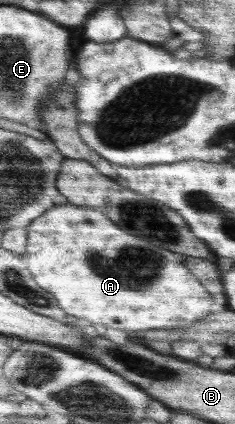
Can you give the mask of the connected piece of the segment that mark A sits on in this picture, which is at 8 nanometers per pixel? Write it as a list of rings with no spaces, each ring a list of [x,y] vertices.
[[[71,203],[56,206],[26,226],[26,231],[27,246],[22,257],[33,280],[57,298],[67,314],[91,322],[91,326],[102,324],[115,330],[145,332],[189,326],[214,312],[213,298],[200,280],[187,270],[182,255],[153,246],[140,236],[130,235],[99,209]]]

